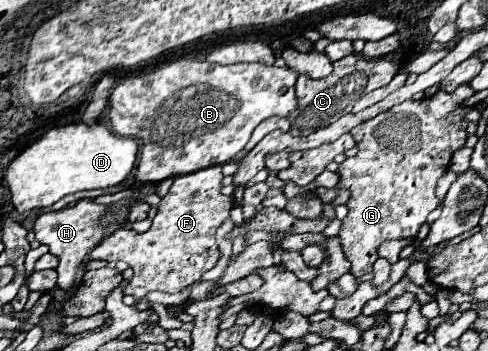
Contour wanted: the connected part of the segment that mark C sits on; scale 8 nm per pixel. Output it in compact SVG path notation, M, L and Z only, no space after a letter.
M351 54L345 56L337 62L333 62L333 72L327 78L321 80L313 80L313 78L305 78L299 76L297 78L297 98L299 98L299 106L295 110L295 114L289 118L291 120L291 134L293 136L305 136L311 134L323 126L333 124L335 120L339 120L343 114L349 114L351 108L355 106L355 102L369 94L371 90L377 90L381 86L387 86L393 76L397 74L397 64L385 60L385 58L363 58L361 54Z

